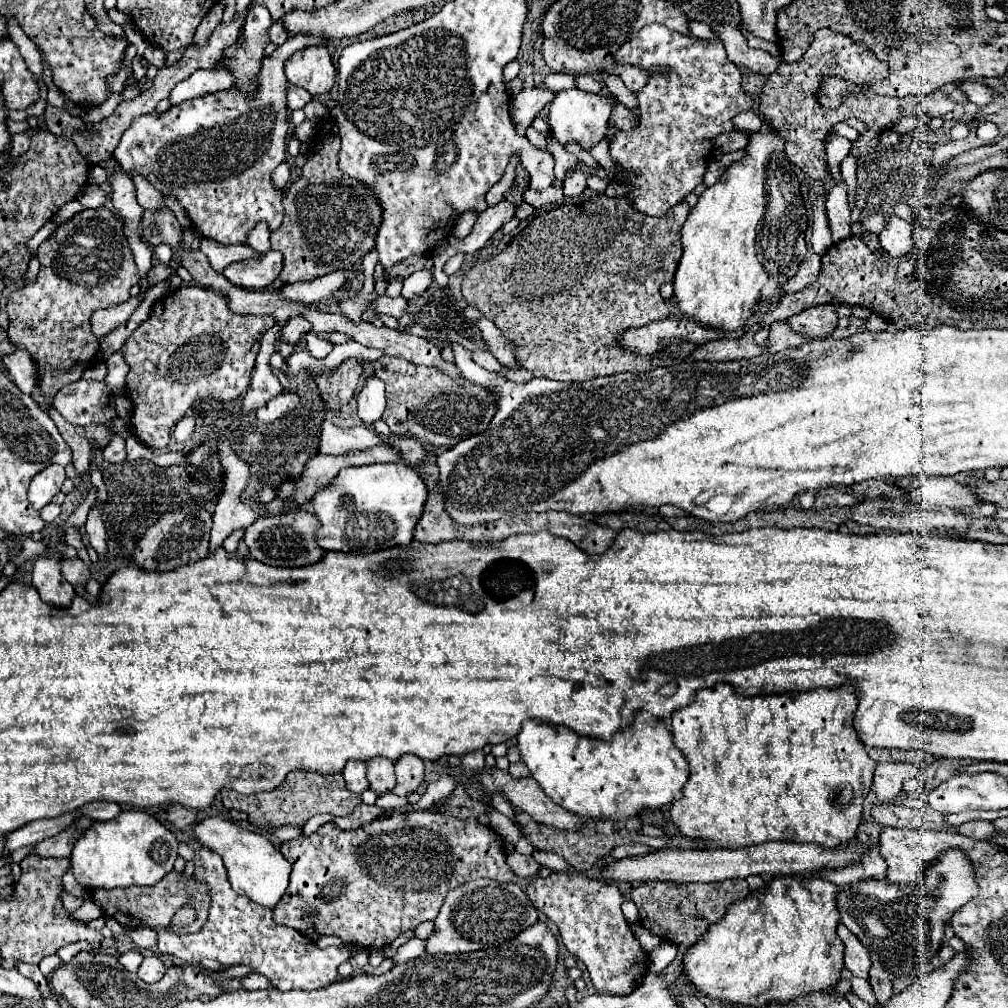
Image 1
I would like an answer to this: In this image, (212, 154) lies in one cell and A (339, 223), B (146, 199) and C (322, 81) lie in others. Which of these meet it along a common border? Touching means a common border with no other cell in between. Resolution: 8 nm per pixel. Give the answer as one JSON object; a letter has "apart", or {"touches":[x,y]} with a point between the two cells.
{"A":{"touches":[283,211]},"B":{"touches":[148,180]},"C":{"touches":[295,53]}}

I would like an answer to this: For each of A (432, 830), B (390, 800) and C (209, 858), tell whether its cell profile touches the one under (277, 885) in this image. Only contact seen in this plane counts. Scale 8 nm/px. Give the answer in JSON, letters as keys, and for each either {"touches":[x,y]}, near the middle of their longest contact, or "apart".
{"A":{"touches":[288,878]},"B":"apart","C":{"touches":[230,881]}}

